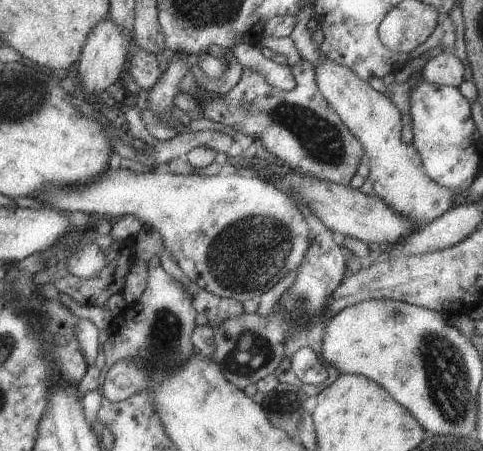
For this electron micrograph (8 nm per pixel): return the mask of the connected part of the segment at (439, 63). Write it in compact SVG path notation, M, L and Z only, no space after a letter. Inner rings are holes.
M441 51L427 59L422 68L424 80L441 86L454 86L463 80L464 67L452 51Z

